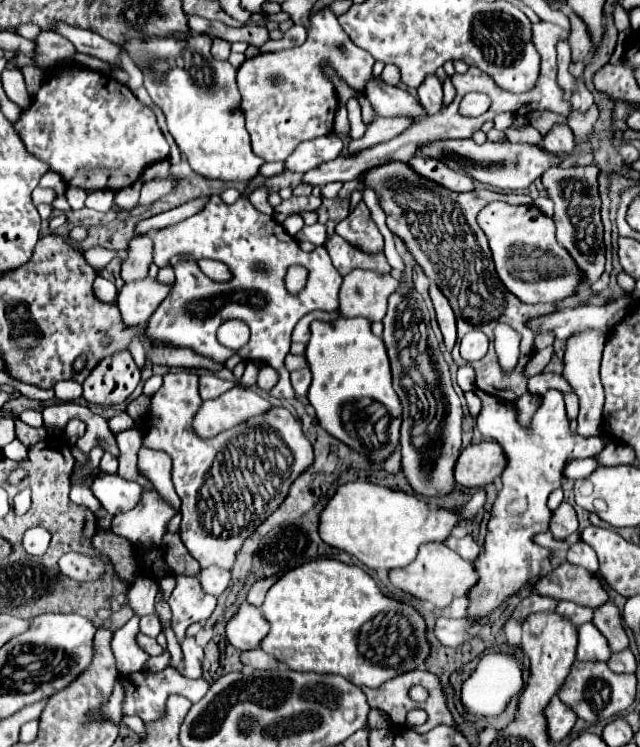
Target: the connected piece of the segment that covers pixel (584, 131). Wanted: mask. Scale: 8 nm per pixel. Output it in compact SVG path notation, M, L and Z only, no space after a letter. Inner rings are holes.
M592 105L588 111L580 113L580 111L570 111L570 115L566 115L566 123L570 125L570 129L574 131L576 135L576 143L586 143L588 141L588 135L594 127L594 123L598 121L600 117L600 109L596 105Z

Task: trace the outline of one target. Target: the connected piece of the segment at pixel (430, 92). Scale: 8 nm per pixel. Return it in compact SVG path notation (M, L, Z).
M436 73L426 75L426 79L420 83L418 101L428 115L434 115L442 109L442 83L438 81Z

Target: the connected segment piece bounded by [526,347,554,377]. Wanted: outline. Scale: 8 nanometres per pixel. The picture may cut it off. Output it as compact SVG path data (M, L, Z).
M546 347L546 349L536 351L536 353L530 357L530 363L526 365L526 377L532 377L532 375L536 375L536 373L542 373L542 369L548 365L552 353L554 353L552 347Z

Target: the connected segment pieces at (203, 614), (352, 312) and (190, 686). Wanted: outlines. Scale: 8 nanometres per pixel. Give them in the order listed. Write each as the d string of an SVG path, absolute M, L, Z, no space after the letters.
M174 575L174 579L176 586L168 603L172 607L172 631L182 641L192 623L202 623L212 615L216 597L202 591L196 576Z
M354 269L344 277L340 289L342 317L366 317L368 321L382 321L386 315L386 301L398 289L400 281L390 275Z
M166 667L164 671L154 673L154 675L142 673L142 671L140 673L132 673L128 677L122 677L120 683L126 689L126 699L124 699L124 705L122 705L124 715L138 715L142 721L154 721L154 719L162 717L164 703L166 703L166 699L168 699L170 693L184 695L190 701L200 701L206 695L206 691L210 689L210 683L206 679L196 679L196 681L186 679L174 667Z

